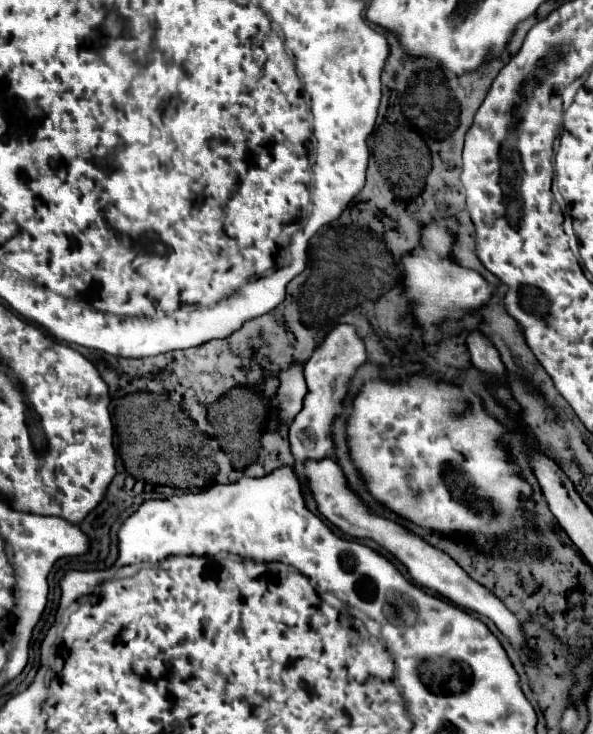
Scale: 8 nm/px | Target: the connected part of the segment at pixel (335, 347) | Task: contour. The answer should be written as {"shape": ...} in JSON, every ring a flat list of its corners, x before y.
{"shape":[[339,324,329,330,323,342,315,348,313,356,305,364,305,380,309,386,309,394,305,396,301,414,297,414,297,418,289,426,291,452,297,462,305,462,307,458,325,458,327,450,333,448,331,426,335,422,337,410,341,408,341,400,347,394,347,382,351,380,357,366,361,366,365,360,365,342,357,334,357,328,349,324]]}

